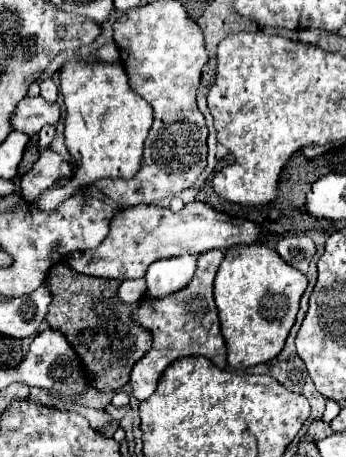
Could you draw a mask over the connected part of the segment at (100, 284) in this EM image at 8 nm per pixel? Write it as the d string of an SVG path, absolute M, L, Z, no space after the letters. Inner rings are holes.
M64 262L50 268L48 284L52 292L52 304L46 320L50 328L62 328L72 348L80 354L88 376L94 380L94 388L102 392L116 392L130 382L130 370L152 344L152 334L134 322L132 314L138 310L138 302L128 304L118 298L118 280L92 278L66 268Z

